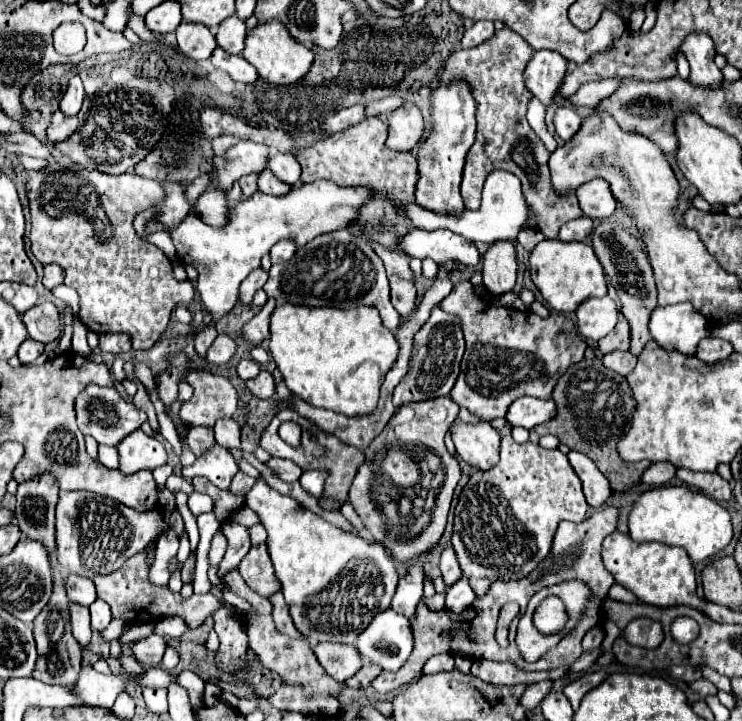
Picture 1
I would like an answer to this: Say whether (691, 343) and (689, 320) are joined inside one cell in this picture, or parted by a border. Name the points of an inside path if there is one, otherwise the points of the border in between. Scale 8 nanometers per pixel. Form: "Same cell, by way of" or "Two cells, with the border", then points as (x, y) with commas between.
Same cell, by way of (688, 332)

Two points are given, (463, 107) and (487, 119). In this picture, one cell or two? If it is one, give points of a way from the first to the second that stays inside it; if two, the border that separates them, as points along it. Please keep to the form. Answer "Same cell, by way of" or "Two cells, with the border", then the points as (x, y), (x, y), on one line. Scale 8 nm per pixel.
Two cells, with the border (438, 84), (450, 84), (455, 80), (462, 80), (470, 86), (470, 91), (477, 103), (475, 112), (477, 121), (475, 141), (465, 158), (461, 194)

